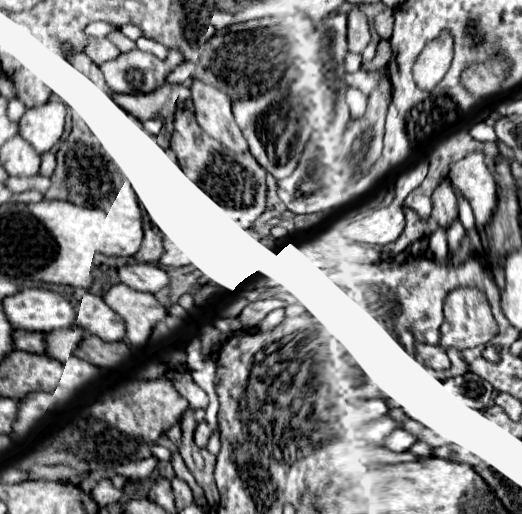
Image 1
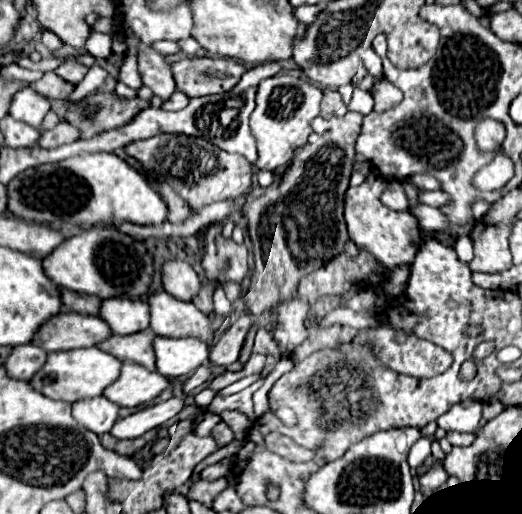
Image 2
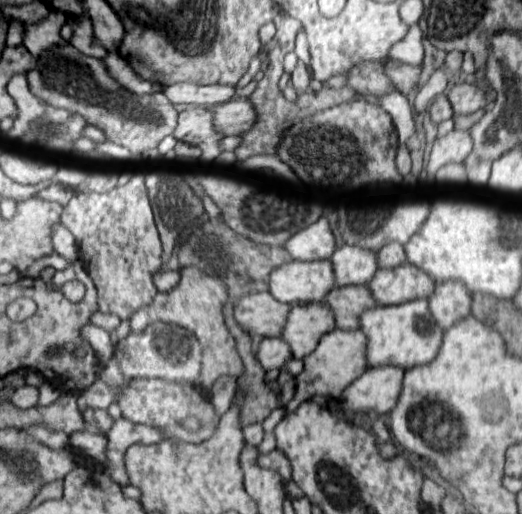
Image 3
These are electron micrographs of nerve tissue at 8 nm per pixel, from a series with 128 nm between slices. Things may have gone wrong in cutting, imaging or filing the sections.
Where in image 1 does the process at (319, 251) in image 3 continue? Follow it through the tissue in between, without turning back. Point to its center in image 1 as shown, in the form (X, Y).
(150, 278)

